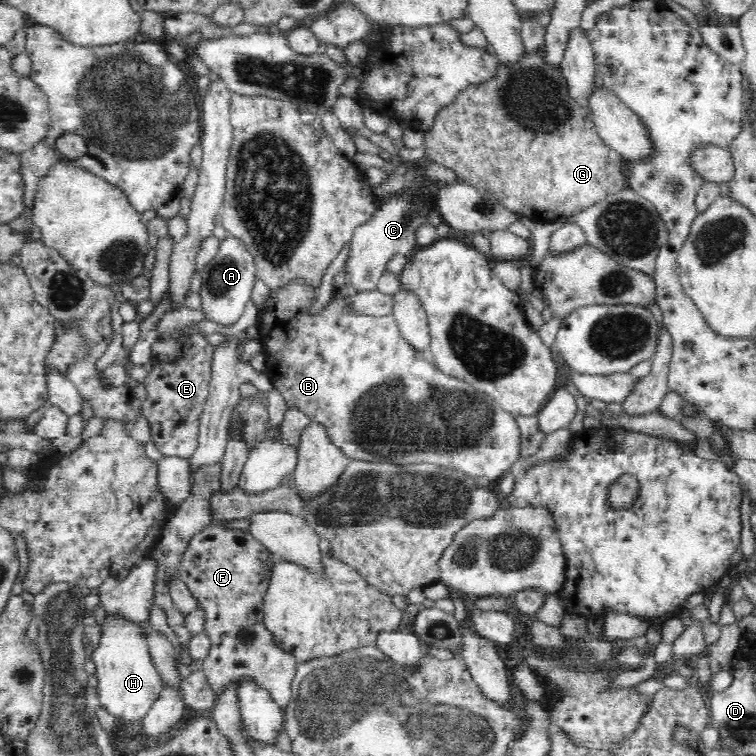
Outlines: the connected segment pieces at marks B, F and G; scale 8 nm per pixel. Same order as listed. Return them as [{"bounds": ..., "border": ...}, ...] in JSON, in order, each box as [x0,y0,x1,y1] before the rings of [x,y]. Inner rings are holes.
[{"bounds":[256,277,521,481],"border":[[[296,277],[279,287],[276,290],[270,289],[270,294],[268,294],[264,306],[258,308],[256,337],[262,340],[262,346],[264,346],[263,353],[266,357],[267,374],[270,376],[269,379],[273,386],[280,390],[284,402],[286,402],[287,410],[295,408],[295,410],[299,410],[299,412],[306,416],[311,423],[323,426],[330,444],[339,448],[339,451],[346,455],[348,460],[387,461],[397,465],[426,461],[438,466],[458,469],[473,477],[485,476],[490,481],[496,480],[500,476],[504,477],[509,472],[510,467],[520,457],[521,433],[516,422],[516,417],[502,410],[501,406],[497,406],[486,395],[476,392],[469,384],[440,372],[429,354],[416,352],[400,336],[397,322],[393,315],[374,316],[356,311],[353,304],[351,304],[353,300],[352,292],[348,290],[332,292],[330,300],[322,306],[322,310],[320,312],[318,310],[312,312],[312,306],[316,302],[316,294],[319,292],[312,283],[304,283],[300,277]]]},{"bounds":[177,522,298,710],"border":[[[214,522],[189,540],[177,572],[204,610],[204,626],[211,638],[211,650],[202,667],[212,688],[218,691],[233,680],[251,682],[268,691],[284,710],[292,696],[291,681],[298,663],[274,645],[272,635],[263,626],[263,600],[276,561],[273,552],[249,531]]]},{"bounds":[424,44,626,222],"border":[[[543,44],[539,46],[534,55],[526,54],[518,64],[512,64],[512,66],[500,65],[498,70],[496,70],[496,76],[486,80],[486,82],[482,82],[482,84],[474,84],[466,88],[452,104],[442,108],[442,111],[438,112],[433,128],[424,132],[424,148],[425,160],[454,171],[460,182],[481,186],[481,188],[494,192],[494,195],[498,196],[498,199],[512,212],[520,213],[522,216],[534,221],[548,222],[568,218],[579,213],[583,208],[596,204],[596,202],[603,202],[609,195],[616,194],[618,190],[624,189],[626,176],[621,172],[622,160],[620,160],[620,156],[614,153],[611,148],[608,148],[597,134],[588,106],[578,102],[578,100],[568,98],[567,86],[561,71],[550,68],[541,60],[542,47]]]}]

